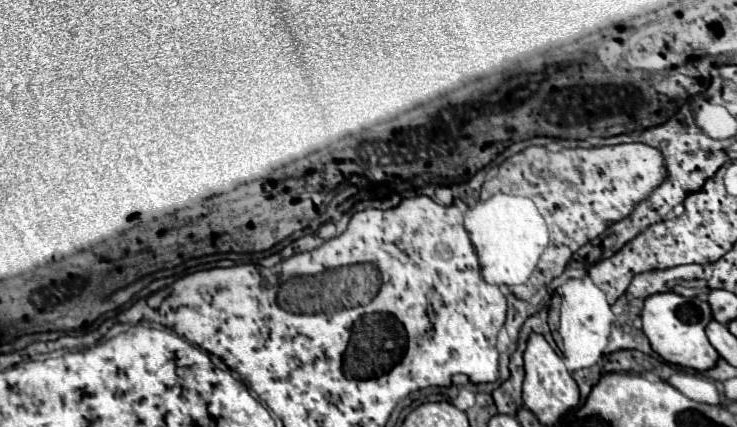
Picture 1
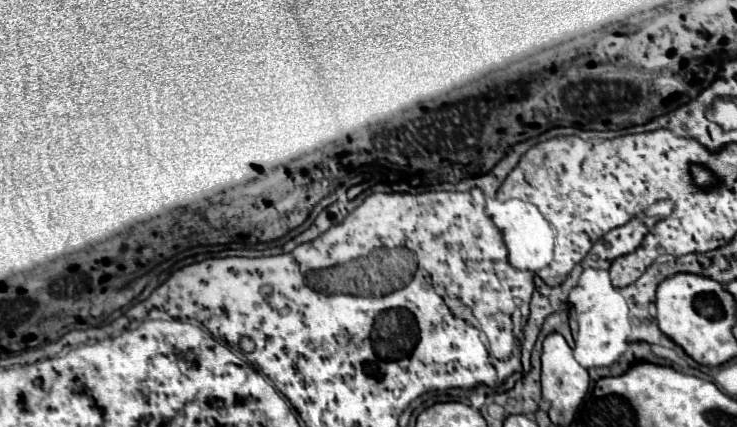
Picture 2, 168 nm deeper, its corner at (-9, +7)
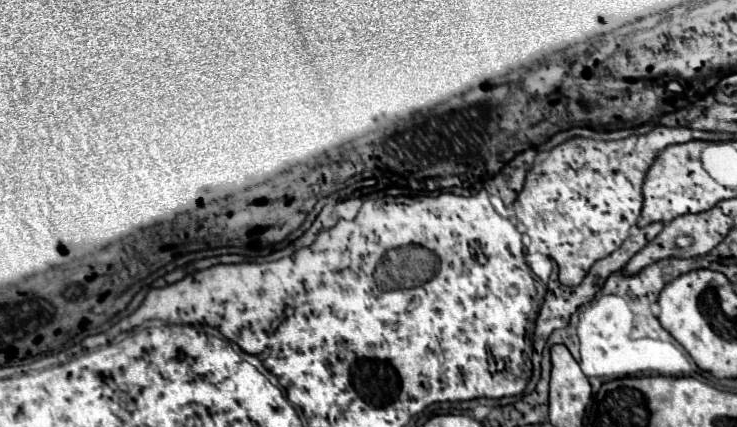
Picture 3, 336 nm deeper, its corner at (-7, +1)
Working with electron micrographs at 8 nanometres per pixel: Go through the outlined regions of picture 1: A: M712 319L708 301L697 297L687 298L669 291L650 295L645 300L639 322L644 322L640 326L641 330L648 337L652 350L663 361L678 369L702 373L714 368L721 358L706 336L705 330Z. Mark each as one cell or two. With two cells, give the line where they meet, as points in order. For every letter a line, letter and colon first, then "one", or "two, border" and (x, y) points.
A: one

